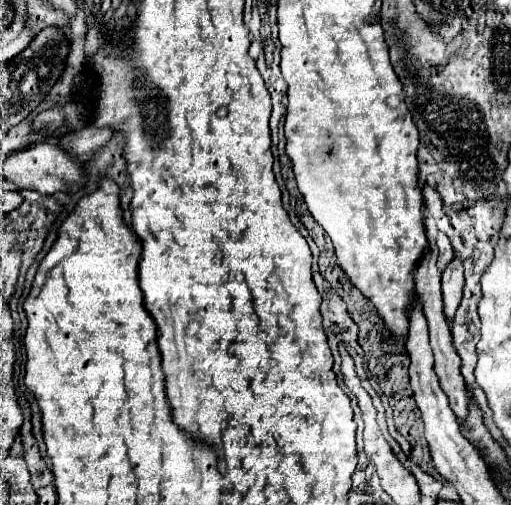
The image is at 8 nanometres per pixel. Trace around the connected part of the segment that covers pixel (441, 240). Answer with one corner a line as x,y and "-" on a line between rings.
438,233
436,245
438,245
438,269
444,271
448,267
448,263
454,259
454,251
452,251
450,239
444,233

